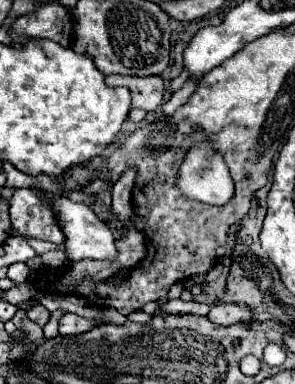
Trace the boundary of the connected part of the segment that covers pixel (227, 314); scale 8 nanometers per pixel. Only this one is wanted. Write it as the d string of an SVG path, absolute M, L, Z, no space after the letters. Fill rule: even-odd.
M218 303L218 305L212 305L210 313L208 313L208 319L214 323L214 325L236 325L236 323L244 323L244 325L250 325L254 323L254 311L248 307L248 305L238 305L238 303Z

